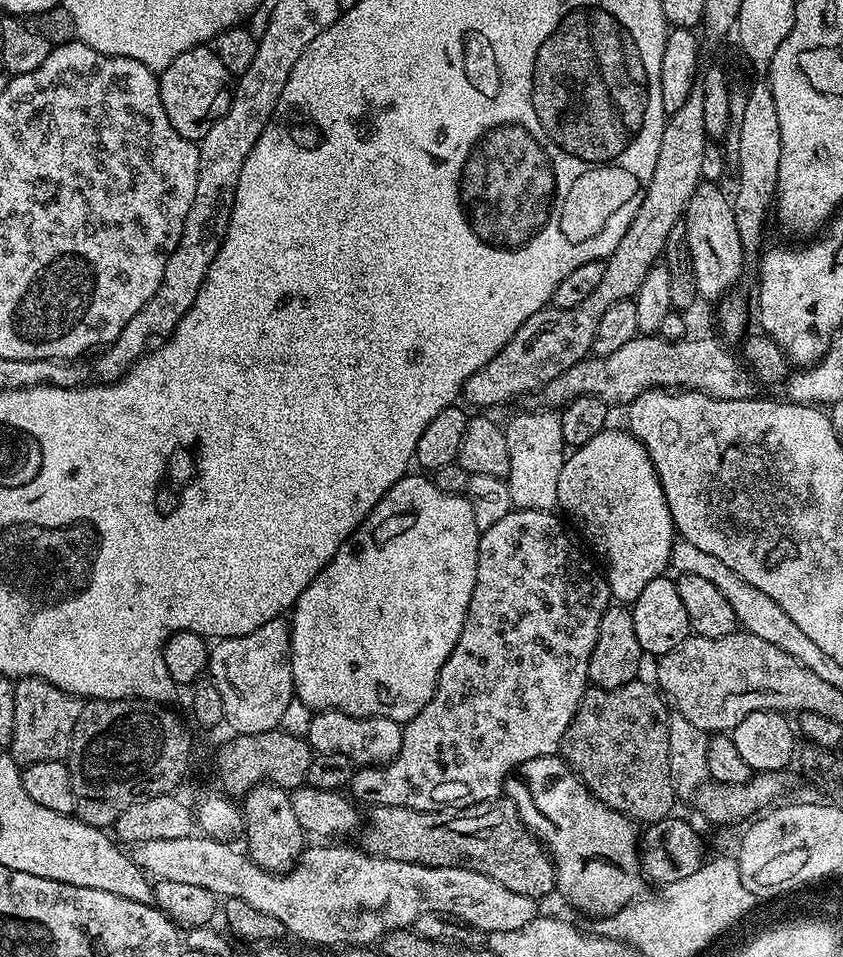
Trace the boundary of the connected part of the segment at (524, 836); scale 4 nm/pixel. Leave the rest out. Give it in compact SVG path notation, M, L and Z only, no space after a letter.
M507 798L477 804L467 814L453 814L448 810L419 812L413 808L381 804L369 812L372 813L366 816L358 844L372 856L435 868L474 870L486 874L486 878L494 878L494 882L502 882L502 886L514 890L514 894L539 898L556 888L556 867L543 844L524 827L515 806Z

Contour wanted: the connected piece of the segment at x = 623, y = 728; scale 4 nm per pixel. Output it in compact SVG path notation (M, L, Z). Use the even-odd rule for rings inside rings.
M637 678L621 688L607 689L589 687L580 699L577 714L580 720L592 720L598 724L596 732L596 768L584 768L584 748L568 748L568 740L562 738L559 755L572 767L581 782L587 786L608 808L613 808L641 825L647 826L655 820L667 820L673 815L672 807L678 804L678 797L670 778L668 761L668 718L669 709L655 687L647 688L643 679Z

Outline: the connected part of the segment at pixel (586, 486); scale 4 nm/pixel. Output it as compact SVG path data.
M605 427L604 431L590 438L590 442L575 449L565 459L562 474L558 474L558 505L561 509L565 508L580 523L585 538L600 551L600 556L604 559L602 568L606 573L611 599L631 606L638 594L646 590L649 582L654 582L654 578L669 571L672 546L678 533L676 525L672 522L666 494L654 470L654 462L644 444L631 432L619 432L612 427Z

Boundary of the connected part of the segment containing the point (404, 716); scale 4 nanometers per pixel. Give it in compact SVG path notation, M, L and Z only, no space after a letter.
M409 474L398 482L394 482L394 486L390 486L388 493L374 506L372 513L356 527L347 542L334 554L332 561L321 568L320 573L310 582L310 586L306 586L306 590L302 590L302 594L290 609L292 686L295 699L302 701L307 708L316 712L325 712L328 708L333 708L351 716L381 716L401 722L412 720L414 714L418 714L422 710L422 706L426 706L426 702L430 702L436 689L438 674L442 670L446 658L450 658L450 654L462 634L470 598L474 594L481 531L474 522L474 510L470 510L467 495L446 494L442 490L438 490L436 483L427 475Z

